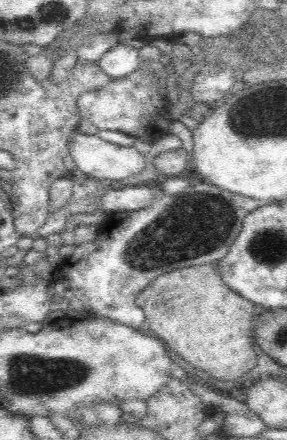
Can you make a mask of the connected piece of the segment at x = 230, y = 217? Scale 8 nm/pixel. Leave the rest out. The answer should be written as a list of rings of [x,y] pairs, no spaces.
[[[200,181],[196,185],[188,185],[179,195],[167,195],[156,183],[150,184],[150,188],[153,198],[146,207],[138,211],[123,212],[128,217],[112,225],[112,229],[100,229],[94,245],[90,243],[77,246],[72,257],[64,258],[54,268],[49,277],[50,284],[54,286],[56,294],[68,300],[69,309],[88,311],[97,317],[139,329],[145,323],[145,315],[135,303],[137,293],[151,279],[165,271],[221,260],[242,230],[246,215],[260,207],[256,199],[246,199],[246,196],[234,195]]]

